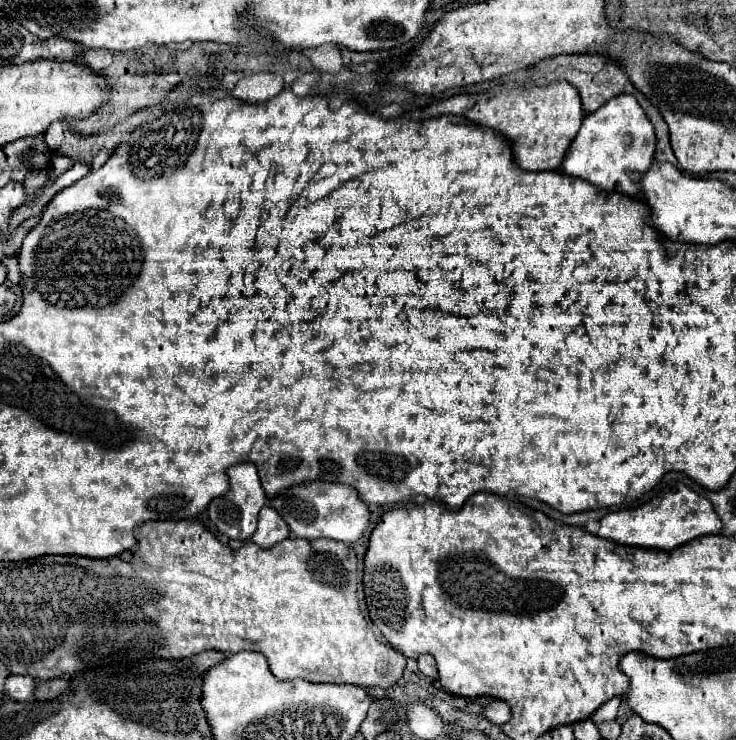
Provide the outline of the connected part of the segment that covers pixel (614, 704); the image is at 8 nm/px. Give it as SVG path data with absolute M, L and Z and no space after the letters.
M612 698L612 700L604 702L604 704L592 714L592 720L594 720L596 724L602 724L602 722L606 722L606 720L614 720L618 706L620 706L620 698Z

